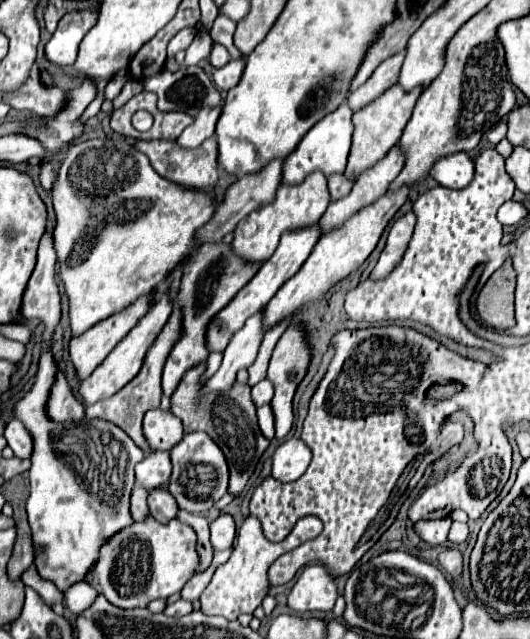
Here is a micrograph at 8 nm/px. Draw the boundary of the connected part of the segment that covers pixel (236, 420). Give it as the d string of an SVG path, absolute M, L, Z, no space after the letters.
M198 365L198 367L190 369L182 377L178 389L172 395L172 413L182 419L184 433L204 431L224 451L228 467L230 467L230 487L228 487L228 491L234 493L234 497L236 497L236 495L242 493L246 481L254 473L256 463L262 457L262 453L266 451L270 441L262 435L262 431L258 427L256 407L254 407L254 403L250 399L250 387L248 385L236 383L232 391L212 393L212 395L204 397L202 401L198 401L198 389L200 389L200 381L198 379L200 379L204 367L206 365Z

